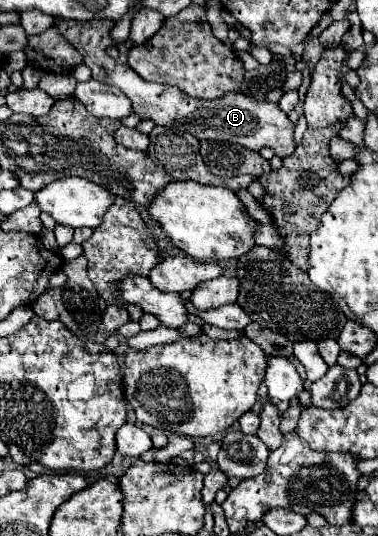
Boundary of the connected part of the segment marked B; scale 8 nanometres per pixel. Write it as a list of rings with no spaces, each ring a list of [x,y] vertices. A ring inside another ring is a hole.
[[[56,19],[54,25],[70,45],[78,49],[78,53],[84,57],[84,63],[92,69],[92,77],[122,89],[126,97],[130,97],[134,113],[142,115],[142,119],[152,119],[156,125],[174,125],[176,129],[186,129],[186,133],[194,133],[198,139],[208,139],[208,141],[228,141],[228,143],[238,143],[248,149],[262,149],[262,147],[272,147],[276,155],[288,157],[296,149],[294,141],[294,123],[288,119],[284,111],[276,103],[268,101],[254,101],[248,99],[242,93],[226,93],[224,97],[218,99],[194,99],[180,89],[174,89],[170,85],[160,85],[160,83],[148,83],[142,77],[138,77],[130,65],[126,63],[128,49],[132,47],[132,41],[126,39],[120,43],[120,57],[112,59],[106,57],[106,47],[114,43],[110,31],[114,29],[112,19],[100,19],[100,21],[70,21],[70,19]]]

